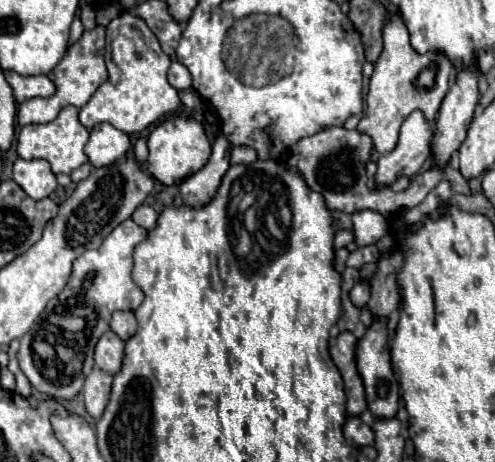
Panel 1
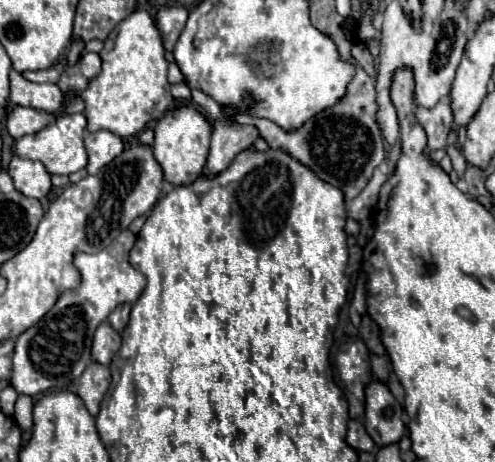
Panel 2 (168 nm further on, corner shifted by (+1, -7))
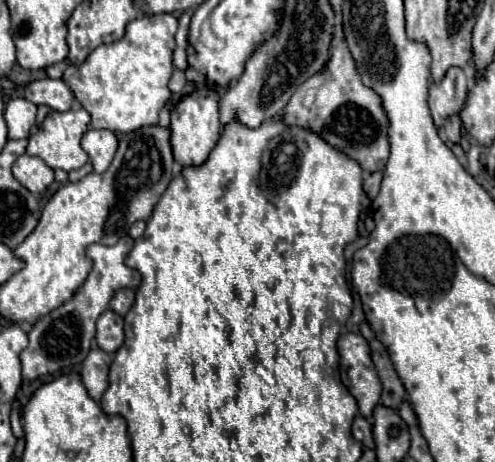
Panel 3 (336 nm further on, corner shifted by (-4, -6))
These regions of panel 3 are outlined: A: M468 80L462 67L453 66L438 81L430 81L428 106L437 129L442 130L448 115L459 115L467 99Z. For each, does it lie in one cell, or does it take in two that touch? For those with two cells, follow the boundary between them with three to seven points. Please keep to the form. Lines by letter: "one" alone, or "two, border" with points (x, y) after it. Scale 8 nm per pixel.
A: one

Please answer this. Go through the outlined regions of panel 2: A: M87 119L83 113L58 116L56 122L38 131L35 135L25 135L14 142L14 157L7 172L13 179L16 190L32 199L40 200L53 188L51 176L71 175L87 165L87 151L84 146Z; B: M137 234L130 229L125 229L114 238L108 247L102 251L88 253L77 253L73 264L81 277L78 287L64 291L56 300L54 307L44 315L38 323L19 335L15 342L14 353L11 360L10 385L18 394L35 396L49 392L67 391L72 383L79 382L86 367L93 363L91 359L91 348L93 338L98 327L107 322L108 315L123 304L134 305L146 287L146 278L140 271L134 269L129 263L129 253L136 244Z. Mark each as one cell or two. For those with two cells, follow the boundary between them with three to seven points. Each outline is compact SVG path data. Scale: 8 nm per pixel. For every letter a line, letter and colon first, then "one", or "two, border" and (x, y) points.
A: two, border (14, 155), (39, 160), (45, 170), (51, 175)
B: one

